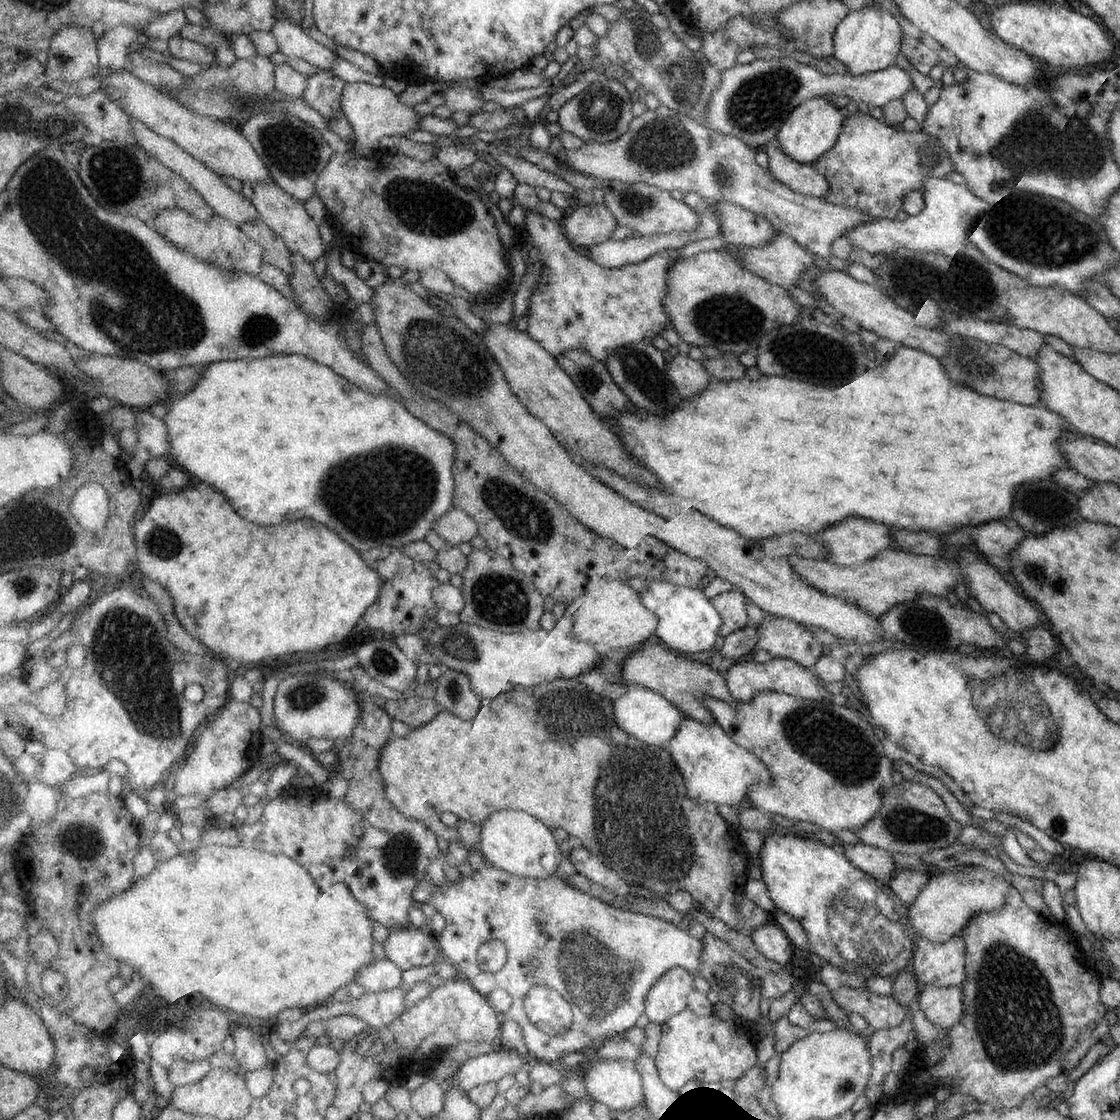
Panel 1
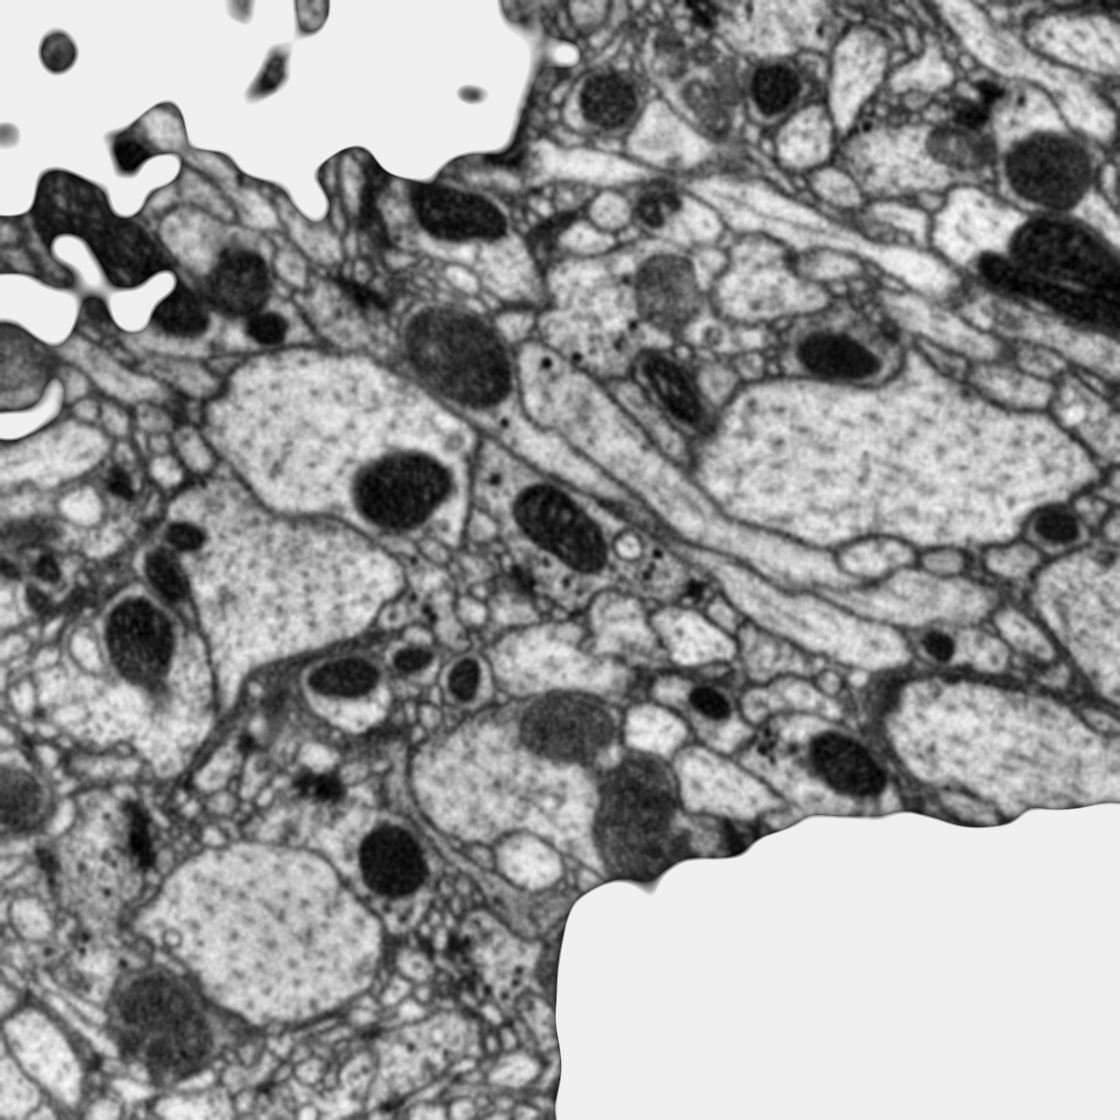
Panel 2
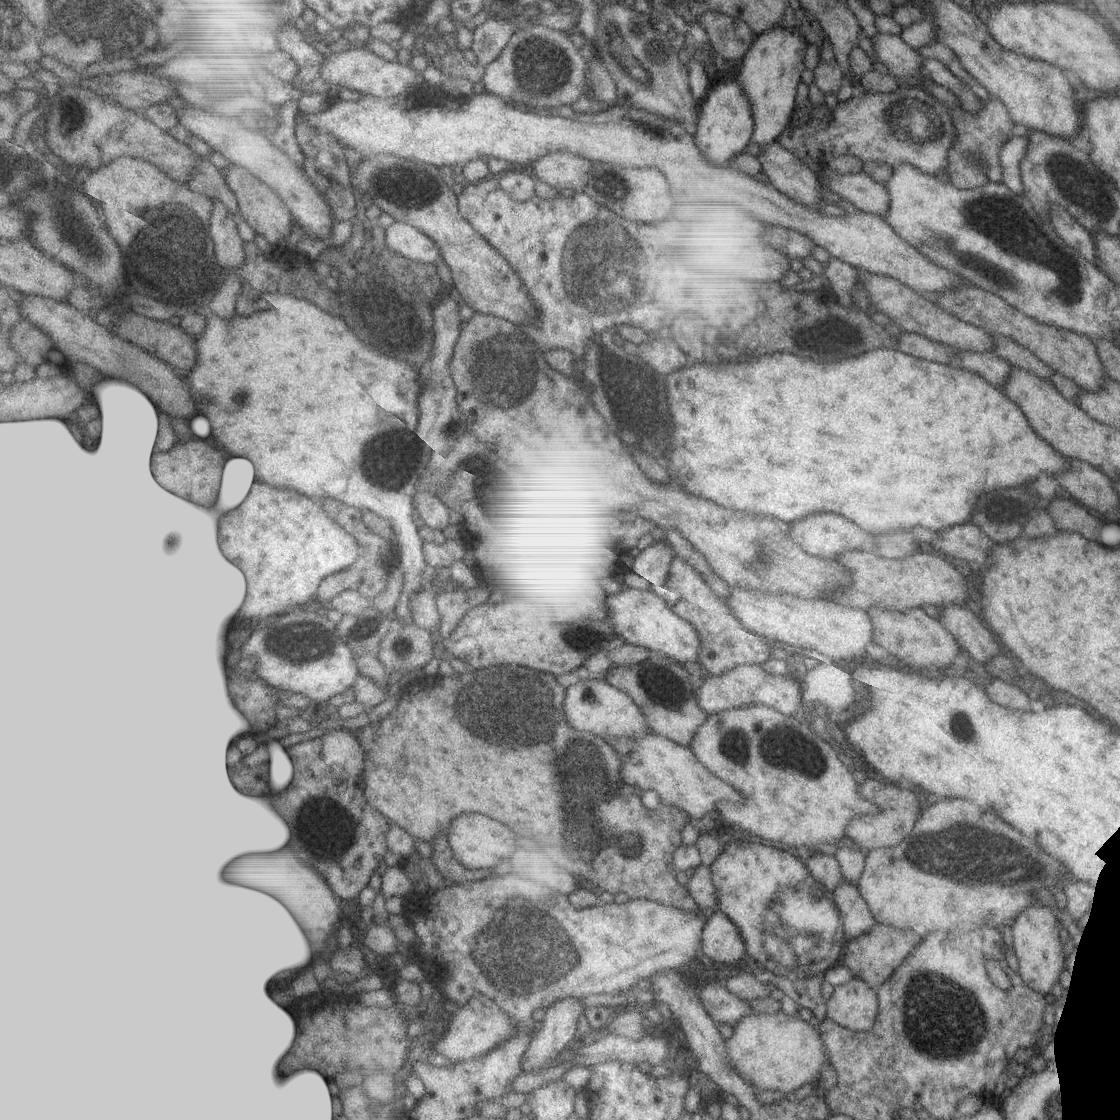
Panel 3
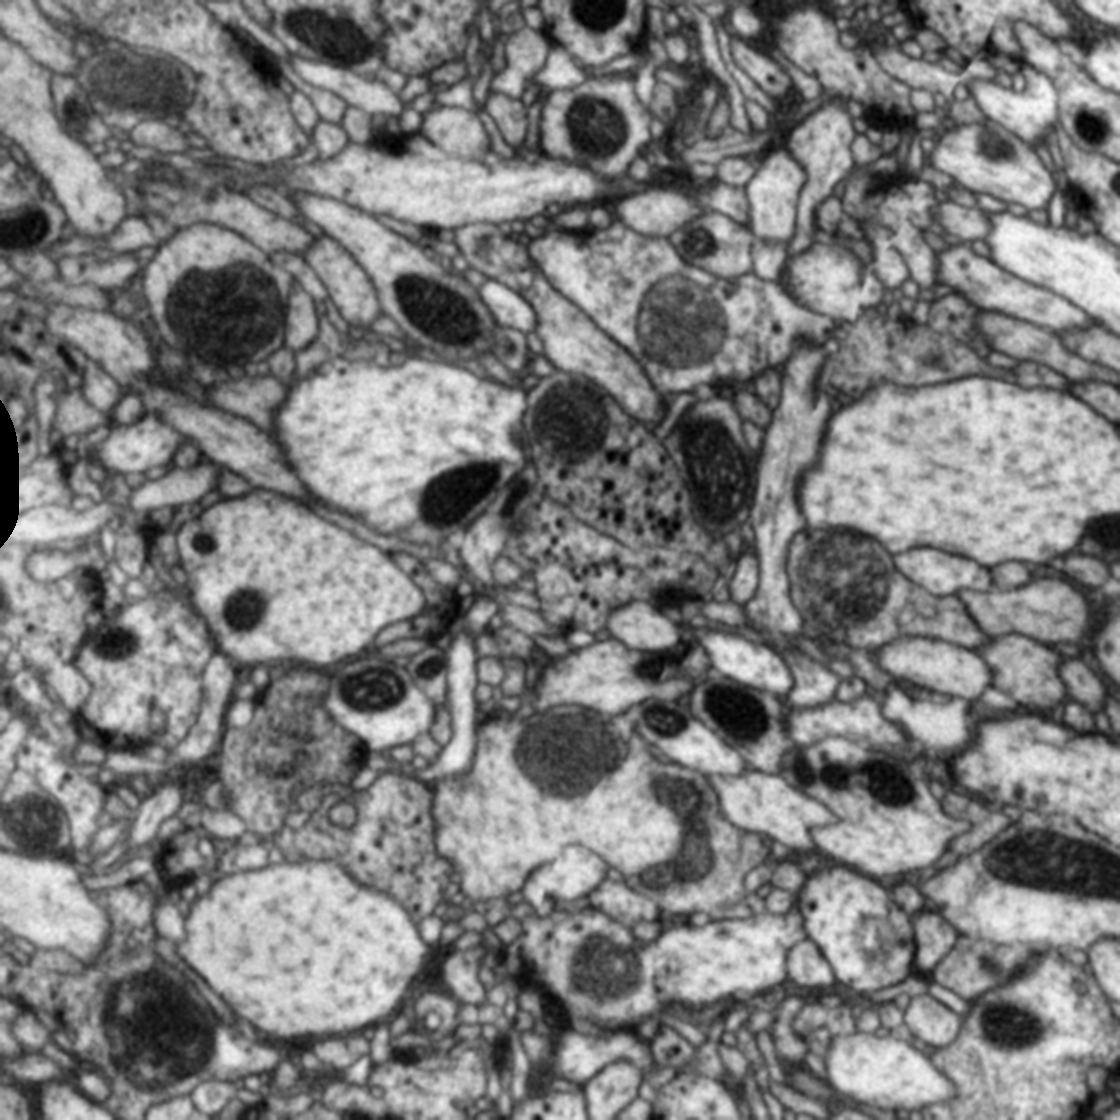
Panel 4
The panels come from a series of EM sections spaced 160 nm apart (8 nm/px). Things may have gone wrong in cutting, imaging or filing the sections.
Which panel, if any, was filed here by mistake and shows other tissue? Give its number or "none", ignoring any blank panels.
none

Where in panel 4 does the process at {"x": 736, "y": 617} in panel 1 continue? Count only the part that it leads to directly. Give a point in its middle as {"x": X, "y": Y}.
{"x": 744, "y": 581}

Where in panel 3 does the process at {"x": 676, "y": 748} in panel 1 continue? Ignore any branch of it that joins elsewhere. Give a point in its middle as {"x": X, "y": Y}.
{"x": 678, "y": 778}

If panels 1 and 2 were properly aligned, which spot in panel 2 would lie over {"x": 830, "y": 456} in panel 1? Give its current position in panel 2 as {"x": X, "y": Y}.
{"x": 821, "y": 464}

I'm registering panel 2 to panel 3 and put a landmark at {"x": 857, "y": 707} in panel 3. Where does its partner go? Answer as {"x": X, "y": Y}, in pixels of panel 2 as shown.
{"x": 921, "y": 727}

